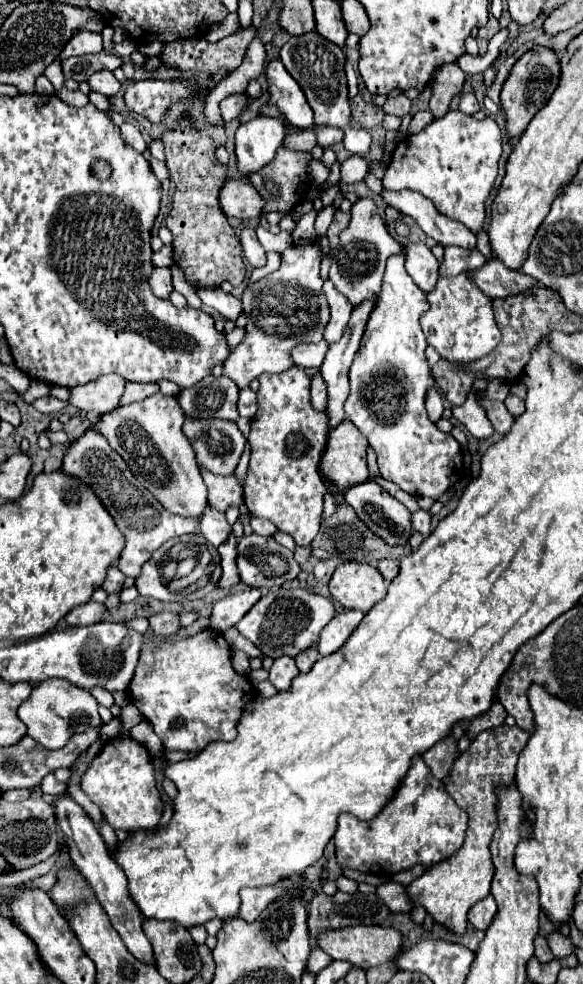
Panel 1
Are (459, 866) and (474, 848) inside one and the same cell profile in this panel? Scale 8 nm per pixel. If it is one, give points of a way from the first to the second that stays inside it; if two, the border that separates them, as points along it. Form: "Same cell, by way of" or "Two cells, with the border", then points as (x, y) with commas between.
Same cell, by way of (463, 856)

